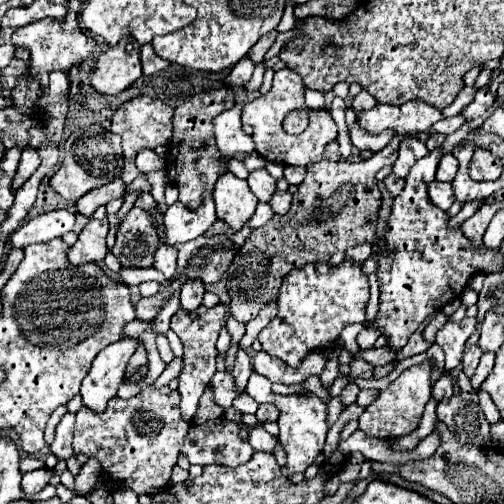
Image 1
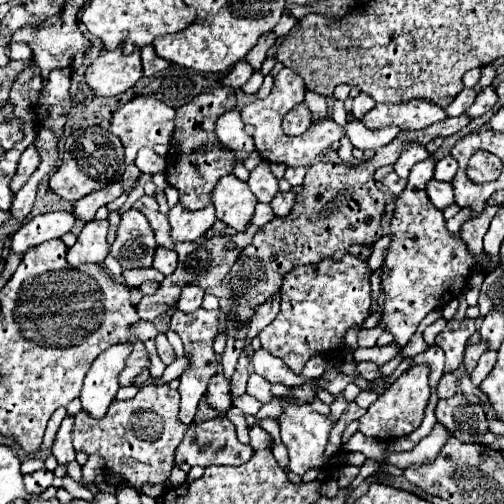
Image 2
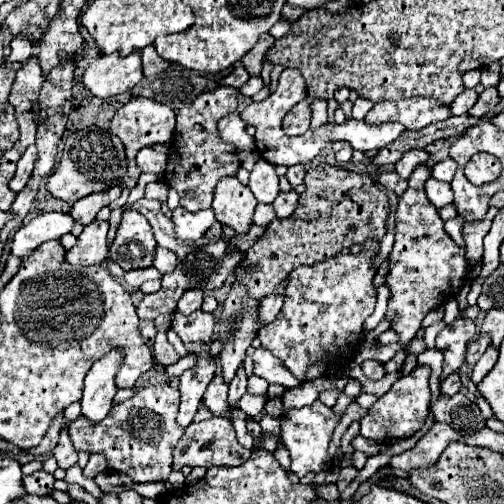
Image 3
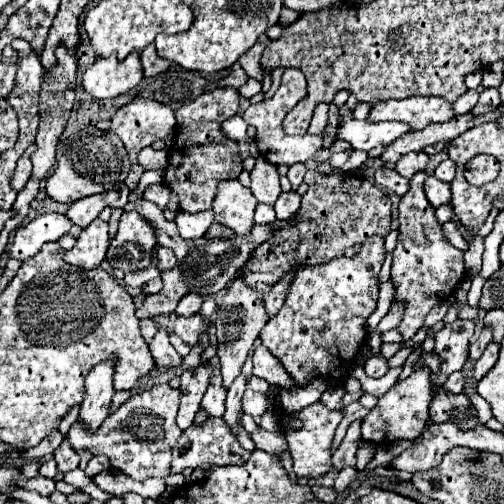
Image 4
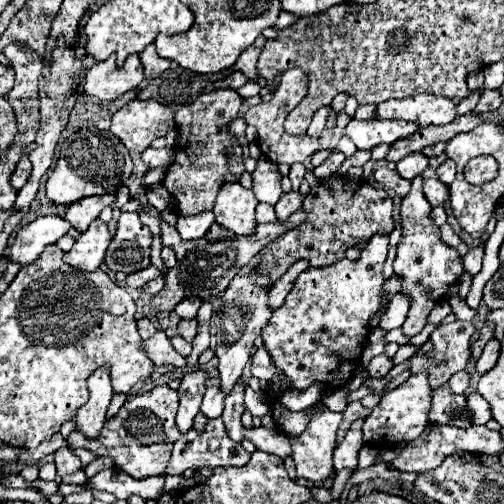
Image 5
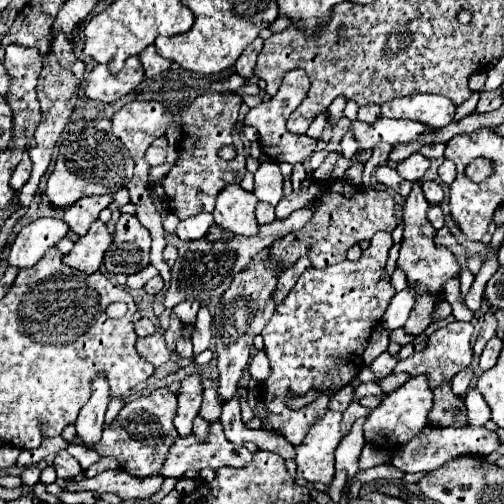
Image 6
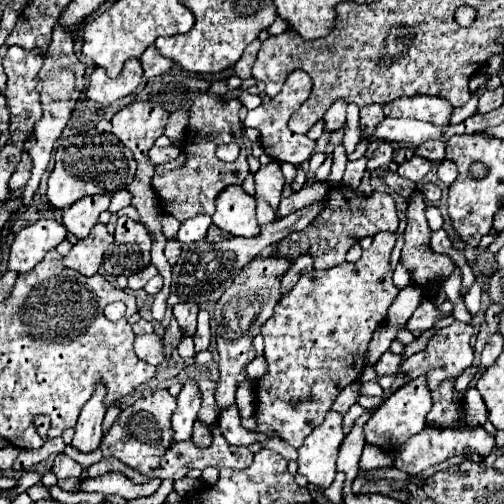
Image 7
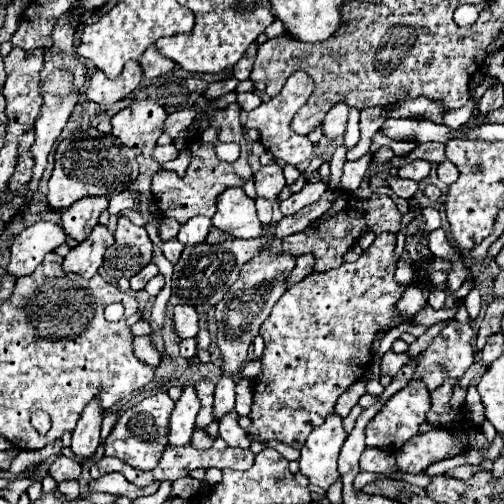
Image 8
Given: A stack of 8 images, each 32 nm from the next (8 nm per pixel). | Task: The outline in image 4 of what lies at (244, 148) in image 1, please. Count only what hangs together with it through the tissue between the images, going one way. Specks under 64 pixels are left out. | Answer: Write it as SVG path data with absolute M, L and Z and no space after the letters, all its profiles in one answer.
M230 116L228 120L224 120L224 124L220 124L220 128L222 128L224 136L228 136L228 140L236 142L238 146L248 146L248 144L252 144L252 140L250 140L248 134L246 134L248 124L246 124L240 116Z

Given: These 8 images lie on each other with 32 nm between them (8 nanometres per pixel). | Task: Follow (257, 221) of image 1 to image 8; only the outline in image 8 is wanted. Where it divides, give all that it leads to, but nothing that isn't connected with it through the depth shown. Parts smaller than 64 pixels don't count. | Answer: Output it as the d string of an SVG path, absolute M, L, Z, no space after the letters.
M256 198L256 210L262 226L268 226L272 222L272 204L264 198Z

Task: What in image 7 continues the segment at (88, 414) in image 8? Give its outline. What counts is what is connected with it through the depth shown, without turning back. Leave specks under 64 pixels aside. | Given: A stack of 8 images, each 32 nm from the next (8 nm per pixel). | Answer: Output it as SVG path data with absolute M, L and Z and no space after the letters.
M96 384L96 392L92 398L84 404L78 424L76 424L76 434L72 440L72 446L82 450L82 452L92 452L98 448L102 440L102 420L106 414L106 404L104 404L104 384Z

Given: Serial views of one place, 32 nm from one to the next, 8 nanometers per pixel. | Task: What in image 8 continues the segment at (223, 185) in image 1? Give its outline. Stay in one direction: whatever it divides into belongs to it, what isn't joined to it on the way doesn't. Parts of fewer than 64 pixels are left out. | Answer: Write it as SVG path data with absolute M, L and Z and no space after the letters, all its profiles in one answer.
M226 188L216 200L216 214L212 224L236 238L262 236L262 224L256 216L254 200L242 188Z

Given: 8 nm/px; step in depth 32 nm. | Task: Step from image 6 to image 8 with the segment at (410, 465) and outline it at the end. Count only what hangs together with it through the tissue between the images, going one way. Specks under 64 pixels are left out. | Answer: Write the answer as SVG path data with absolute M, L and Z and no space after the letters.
M432 428L430 432L412 436L412 440L408 440L400 452L396 452L396 464L402 472L420 474L430 464L448 458L452 448L460 448L462 452L486 452L490 446L492 442L488 442L480 428L470 428L466 434L454 434L446 428Z

